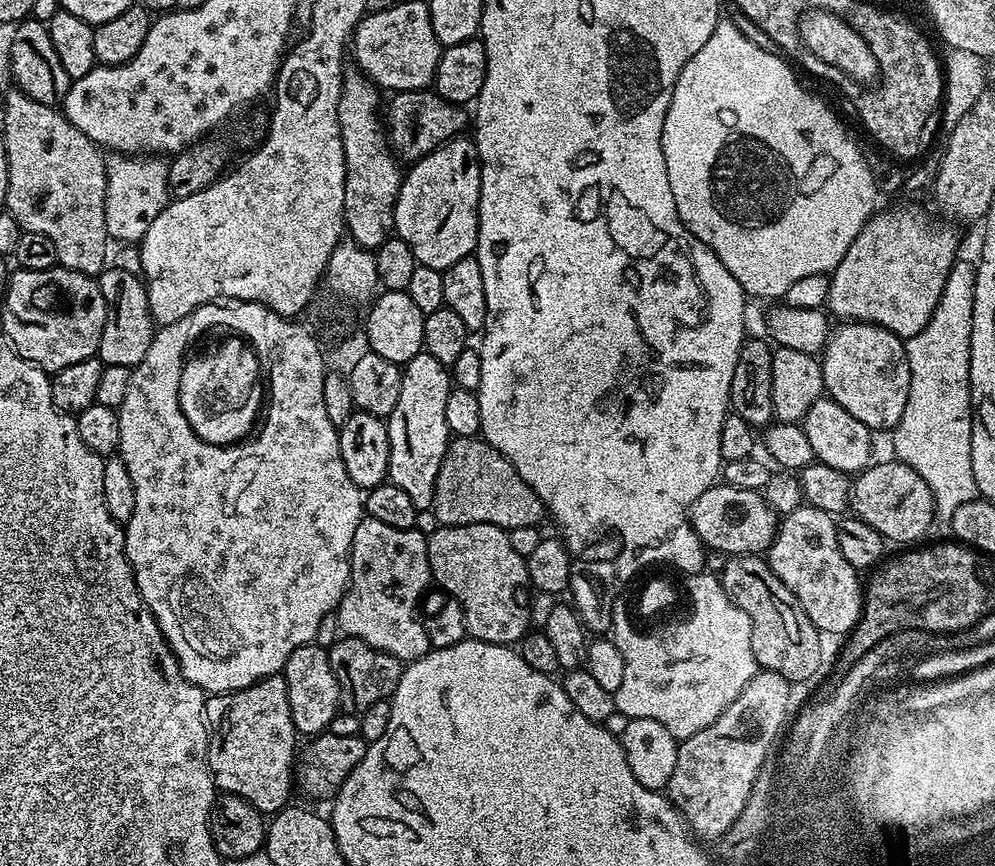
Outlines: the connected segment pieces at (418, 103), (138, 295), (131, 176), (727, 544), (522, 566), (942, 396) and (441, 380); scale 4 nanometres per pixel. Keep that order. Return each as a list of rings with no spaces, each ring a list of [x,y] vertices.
[[[435,91],[397,92],[386,104],[386,135],[390,147],[401,161],[415,162],[427,152],[442,147],[449,140],[459,137],[464,127],[469,127],[470,116],[459,104],[451,104],[437,96]]]
[[[114,266],[105,267],[98,277],[98,283],[108,307],[98,359],[104,365],[113,364],[133,369],[138,362],[142,362],[146,350],[150,350],[154,331],[152,311],[148,305],[148,289],[140,276],[126,274],[126,270],[118,270]]]
[[[112,154],[106,160],[106,230],[113,241],[136,244],[169,204],[167,159],[156,154]]]
[[[723,482],[698,494],[688,511],[688,519],[705,549],[725,551],[730,557],[767,553],[778,527],[778,514],[766,502],[763,491],[738,490],[738,486]]]
[[[489,524],[437,527],[428,536],[428,561],[432,580],[440,583],[437,585],[462,606],[466,614],[466,630],[471,639],[516,646],[530,632],[533,625],[529,601],[526,599],[530,592],[528,561],[525,556],[518,554],[518,550],[514,550],[514,546],[510,546],[510,538],[505,529]]]
[[[957,259],[940,291],[940,297],[932,308],[926,326],[918,334],[907,337],[904,349],[910,362],[910,398],[906,398],[906,410],[891,429],[892,452],[895,459],[910,466],[919,478],[926,482],[935,500],[935,515],[950,518],[962,502],[977,499],[974,462],[972,461],[972,387],[970,386],[970,342],[972,341],[972,319],[974,318],[974,286],[976,264]]]
[[[422,351],[403,365],[400,374],[398,406],[386,417],[390,438],[388,480],[410,494],[417,510],[431,509],[434,482],[448,449],[450,433],[446,426],[446,398],[454,381],[449,369],[429,352]]]

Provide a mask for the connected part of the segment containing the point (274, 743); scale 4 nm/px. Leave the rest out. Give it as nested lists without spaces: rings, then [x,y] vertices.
[[[283,675],[268,676],[237,692],[209,695],[204,702],[204,718],[208,722],[208,765],[217,789],[250,802],[265,814],[285,807],[292,784],[294,788],[298,733],[290,718]]]

